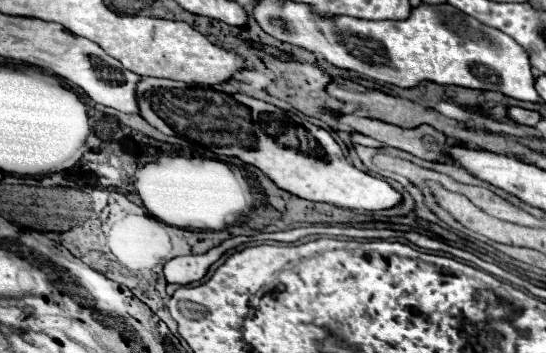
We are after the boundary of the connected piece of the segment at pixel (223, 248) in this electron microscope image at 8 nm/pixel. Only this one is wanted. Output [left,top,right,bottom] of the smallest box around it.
[164,237,252,285]

